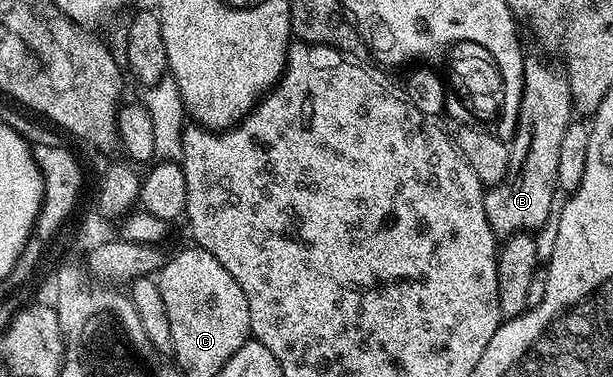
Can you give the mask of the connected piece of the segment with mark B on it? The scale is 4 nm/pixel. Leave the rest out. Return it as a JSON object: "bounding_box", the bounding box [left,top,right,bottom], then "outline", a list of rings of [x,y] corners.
{"bounding_box":[482,60,572,239],"outline":[[[527,60],[522,80],[522,98],[514,136],[509,138],[510,162],[504,179],[498,185],[489,186],[482,194],[484,215],[488,215],[488,227],[492,227],[495,237],[505,239],[514,233],[537,231],[544,227],[552,211],[552,203],[556,200],[558,180],[556,166],[560,160],[560,142],[564,139],[564,131],[572,123],[572,102],[570,88],[565,72],[561,68],[553,69],[542,61]]]}

